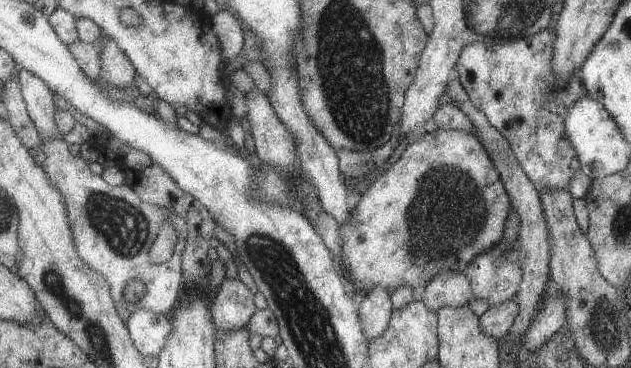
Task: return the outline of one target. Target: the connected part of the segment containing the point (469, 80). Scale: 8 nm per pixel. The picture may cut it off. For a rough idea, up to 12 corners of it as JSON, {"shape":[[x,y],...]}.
{"shape":[[548,26],[467,44],[454,68],[539,192],[581,167],[565,135]]}

